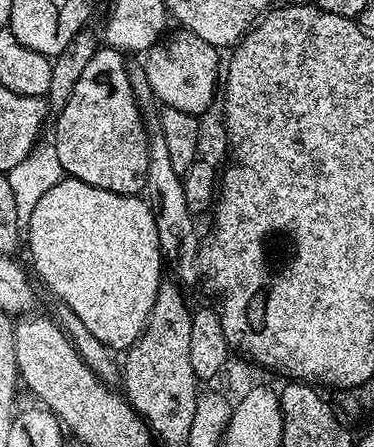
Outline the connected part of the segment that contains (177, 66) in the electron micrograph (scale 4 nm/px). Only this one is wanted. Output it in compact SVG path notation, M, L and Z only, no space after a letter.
M186 28L178 29L173 32L171 30L166 37L152 46L146 55L145 69L149 76L149 84L155 92L156 99L164 107L172 106L181 112L203 116L210 108L211 101L214 98L216 101L217 98L215 85L218 82L220 85L221 82L220 51L213 43L205 41L200 34Z

